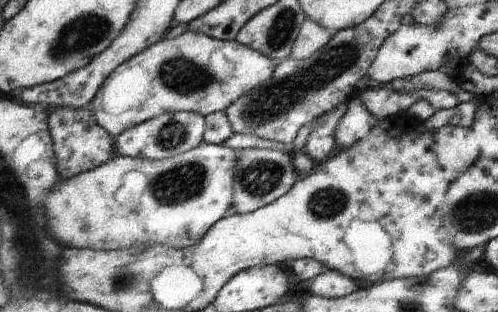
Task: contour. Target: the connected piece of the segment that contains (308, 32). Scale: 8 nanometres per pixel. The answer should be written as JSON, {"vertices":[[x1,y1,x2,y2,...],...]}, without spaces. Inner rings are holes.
{"vertices":[[305,17,290,57,298,61,311,58,312,54,326,46,331,36,332,32,322,29,310,18]]}

